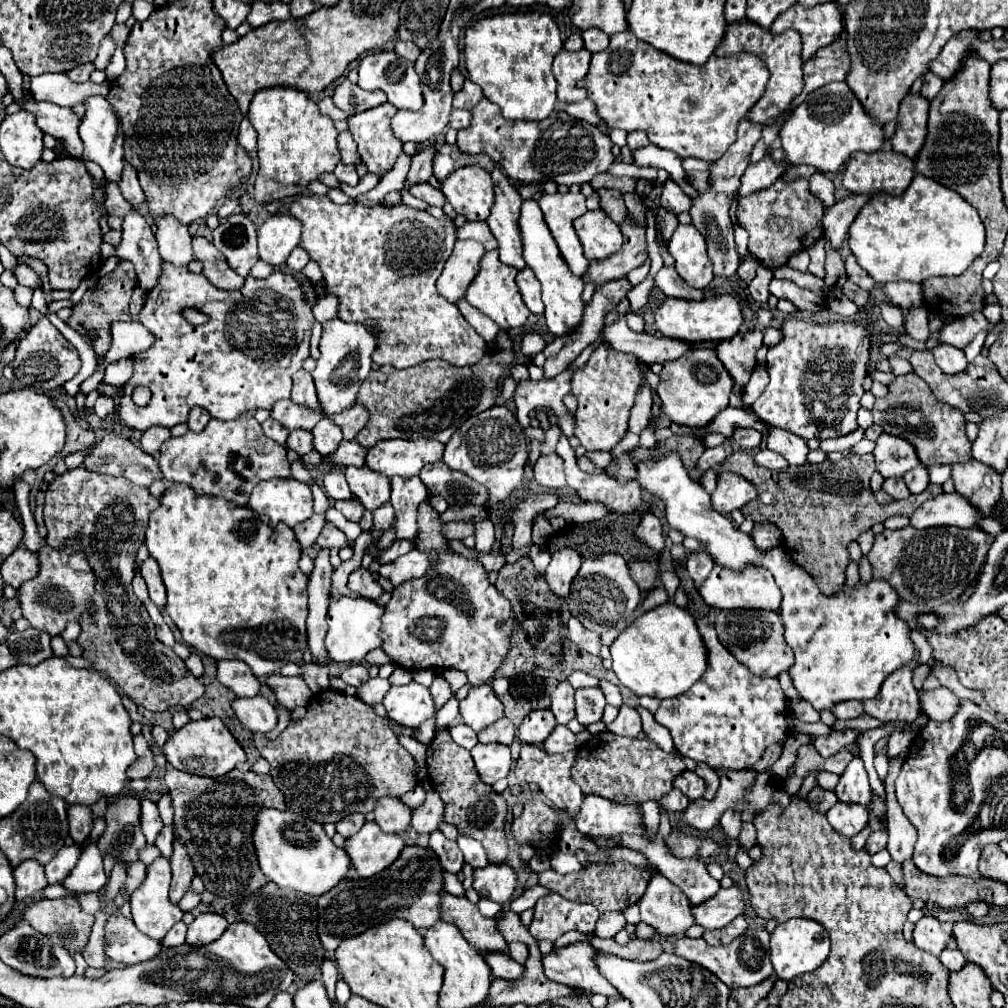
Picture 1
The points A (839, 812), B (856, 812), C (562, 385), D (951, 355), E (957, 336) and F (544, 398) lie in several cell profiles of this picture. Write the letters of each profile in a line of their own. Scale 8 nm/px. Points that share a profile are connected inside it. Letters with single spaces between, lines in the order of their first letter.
A B
C F
D
E

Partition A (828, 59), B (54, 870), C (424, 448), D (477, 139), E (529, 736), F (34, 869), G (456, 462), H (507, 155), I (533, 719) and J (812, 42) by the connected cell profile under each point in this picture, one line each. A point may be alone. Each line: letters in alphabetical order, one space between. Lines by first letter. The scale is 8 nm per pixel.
A
B
C
D H
E I
F
G
J

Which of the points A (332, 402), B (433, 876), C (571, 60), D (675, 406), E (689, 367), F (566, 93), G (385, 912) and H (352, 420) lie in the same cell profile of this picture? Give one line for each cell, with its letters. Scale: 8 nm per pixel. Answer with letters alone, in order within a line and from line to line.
A
B G
C F
D E
H

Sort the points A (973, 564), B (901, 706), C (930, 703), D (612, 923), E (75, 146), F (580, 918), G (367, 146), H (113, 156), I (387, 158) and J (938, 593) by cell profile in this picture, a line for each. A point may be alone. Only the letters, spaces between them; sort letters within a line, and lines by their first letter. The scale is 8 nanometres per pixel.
A J
B
C
D
E
F
G I
H

